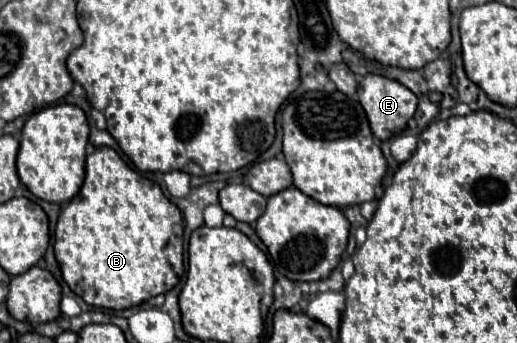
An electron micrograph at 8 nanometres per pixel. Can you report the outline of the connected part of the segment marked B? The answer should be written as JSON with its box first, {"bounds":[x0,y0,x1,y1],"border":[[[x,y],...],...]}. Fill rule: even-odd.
{"bounds":[54,147,184,309],"border":[[[98,147],[86,159],[86,179],[80,193],[60,211],[54,231],[54,255],[66,285],[88,305],[130,309],[160,293],[168,293],[184,273],[184,223],[180,209],[150,179],[128,167],[110,147]]]}

